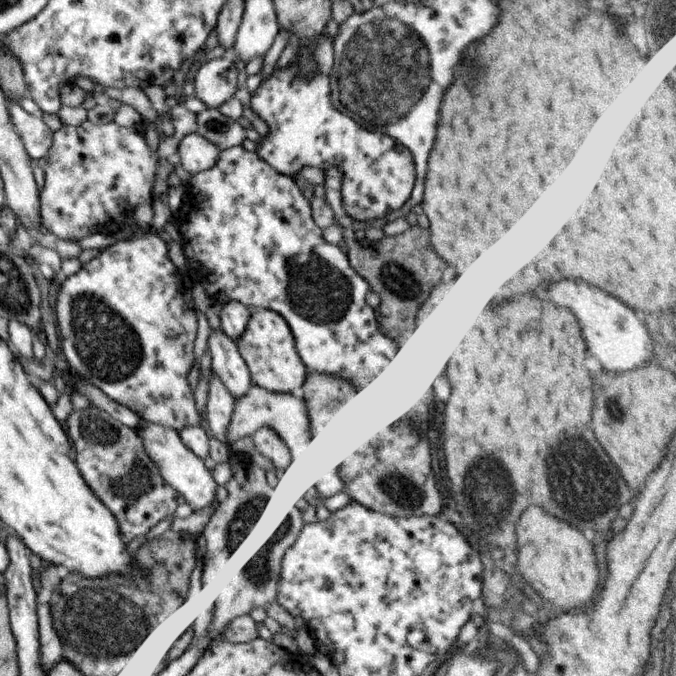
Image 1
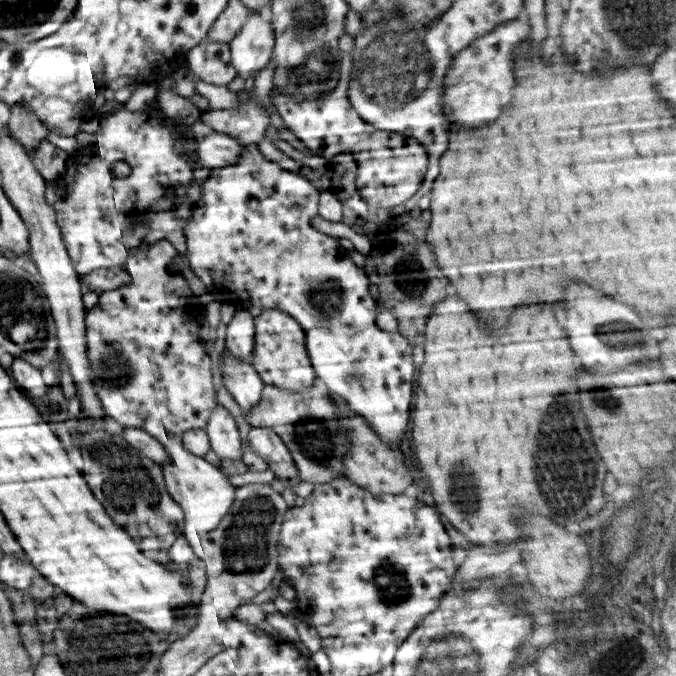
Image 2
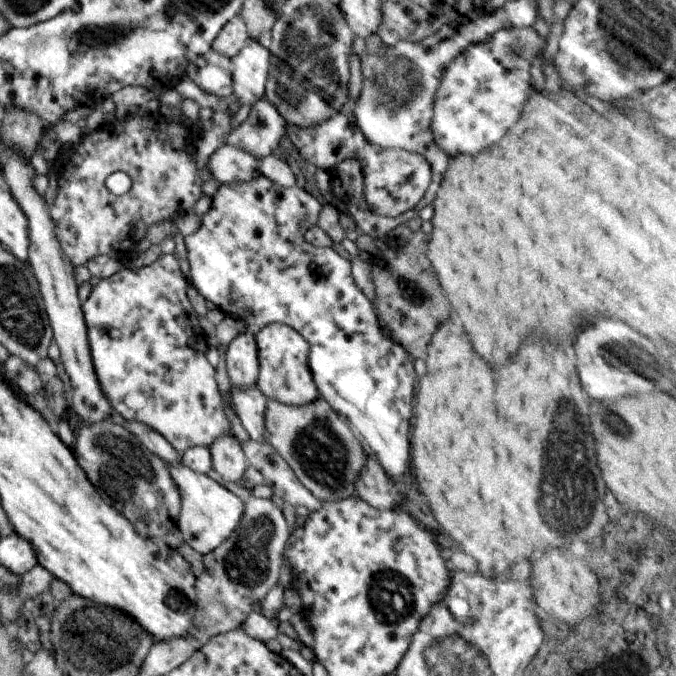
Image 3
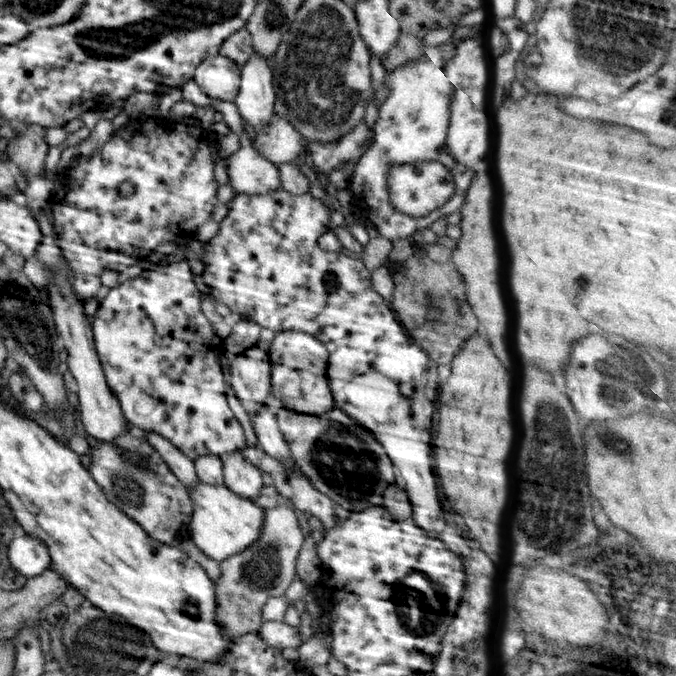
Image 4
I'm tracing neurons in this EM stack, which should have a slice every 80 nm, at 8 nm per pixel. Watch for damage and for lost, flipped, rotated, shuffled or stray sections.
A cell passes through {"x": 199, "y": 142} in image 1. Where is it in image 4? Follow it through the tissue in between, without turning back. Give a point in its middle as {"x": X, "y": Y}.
{"x": 248, "y": 172}

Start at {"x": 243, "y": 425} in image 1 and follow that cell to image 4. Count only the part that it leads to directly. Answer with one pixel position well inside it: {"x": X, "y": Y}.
{"x": 341, "y": 457}

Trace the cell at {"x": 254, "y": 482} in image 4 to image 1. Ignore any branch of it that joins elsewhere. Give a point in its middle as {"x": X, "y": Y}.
{"x": 220, "y": 405}

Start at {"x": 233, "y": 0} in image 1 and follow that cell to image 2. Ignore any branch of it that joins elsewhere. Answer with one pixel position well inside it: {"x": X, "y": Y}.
{"x": 230, "y": 23}

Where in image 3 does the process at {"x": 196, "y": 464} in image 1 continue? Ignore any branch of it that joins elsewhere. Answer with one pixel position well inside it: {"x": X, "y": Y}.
{"x": 209, "y": 513}

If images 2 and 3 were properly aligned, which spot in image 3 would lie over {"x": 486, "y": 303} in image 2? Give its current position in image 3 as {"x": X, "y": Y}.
{"x": 489, "y": 316}

